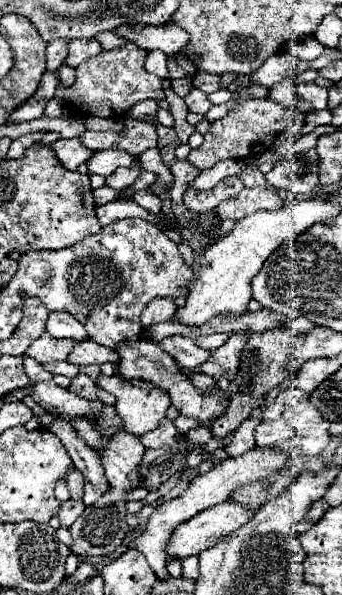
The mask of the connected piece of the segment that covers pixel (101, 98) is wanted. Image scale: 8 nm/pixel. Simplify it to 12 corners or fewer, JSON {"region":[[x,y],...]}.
{"region":[[131,43],[75,69],[55,99],[85,115],[123,117],[163,99],[147,51]]}

